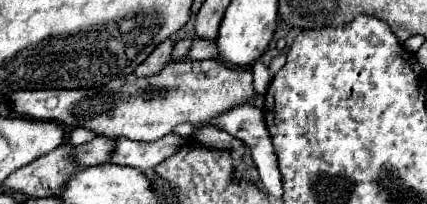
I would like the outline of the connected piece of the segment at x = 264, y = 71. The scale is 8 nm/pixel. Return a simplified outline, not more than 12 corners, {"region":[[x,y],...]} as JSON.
{"region":[[260,60],[253,64],[255,90],[264,94],[272,80]]}

